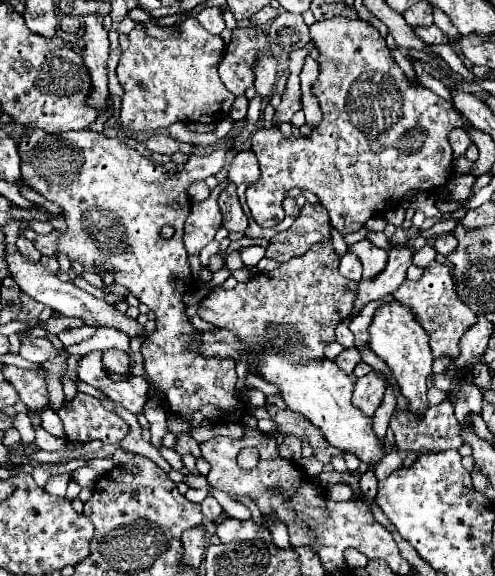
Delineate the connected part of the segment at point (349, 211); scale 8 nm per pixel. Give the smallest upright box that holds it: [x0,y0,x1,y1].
[245,17,469,235]

